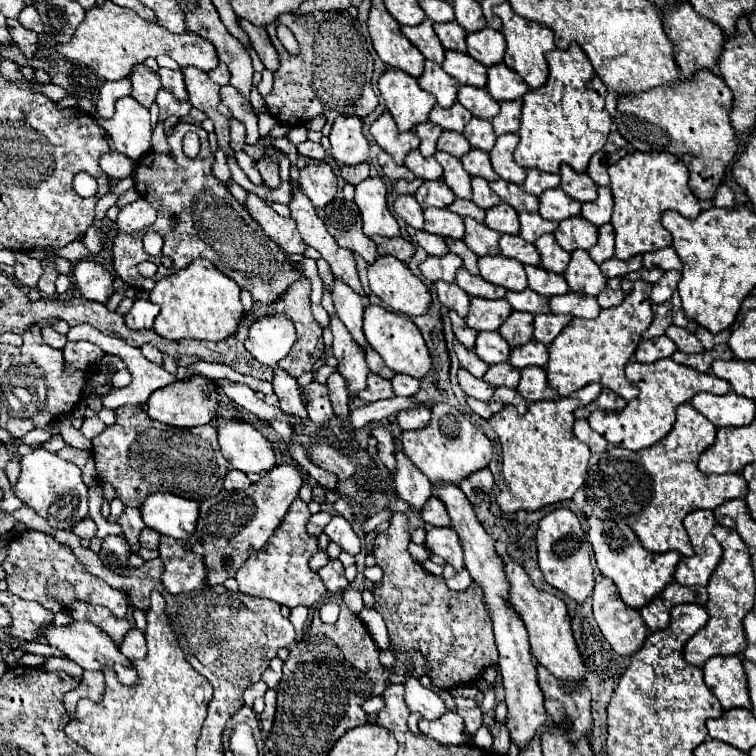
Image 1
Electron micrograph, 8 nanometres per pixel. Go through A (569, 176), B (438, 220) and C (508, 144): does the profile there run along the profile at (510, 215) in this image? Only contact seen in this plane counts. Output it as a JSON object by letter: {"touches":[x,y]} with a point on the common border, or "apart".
{"A":"apart","B":"apart","C":"apart"}

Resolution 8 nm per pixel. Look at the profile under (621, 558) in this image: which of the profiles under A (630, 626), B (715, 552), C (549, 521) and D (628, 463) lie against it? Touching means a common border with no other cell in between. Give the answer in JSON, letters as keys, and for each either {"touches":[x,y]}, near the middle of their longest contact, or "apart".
{"A":{"touches":[619,593]},"B":{"touches":[675,568]},"C":{"touches":[591,547]},"D":{"touches":[637,535]}}

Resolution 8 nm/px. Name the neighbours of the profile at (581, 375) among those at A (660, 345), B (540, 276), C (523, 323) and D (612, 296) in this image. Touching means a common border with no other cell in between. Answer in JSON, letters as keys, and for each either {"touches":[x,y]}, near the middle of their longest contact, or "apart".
{"A":{"touches":[636,349]},"B":"apart","C":"apart","D":{"touches":[615,305]}}

